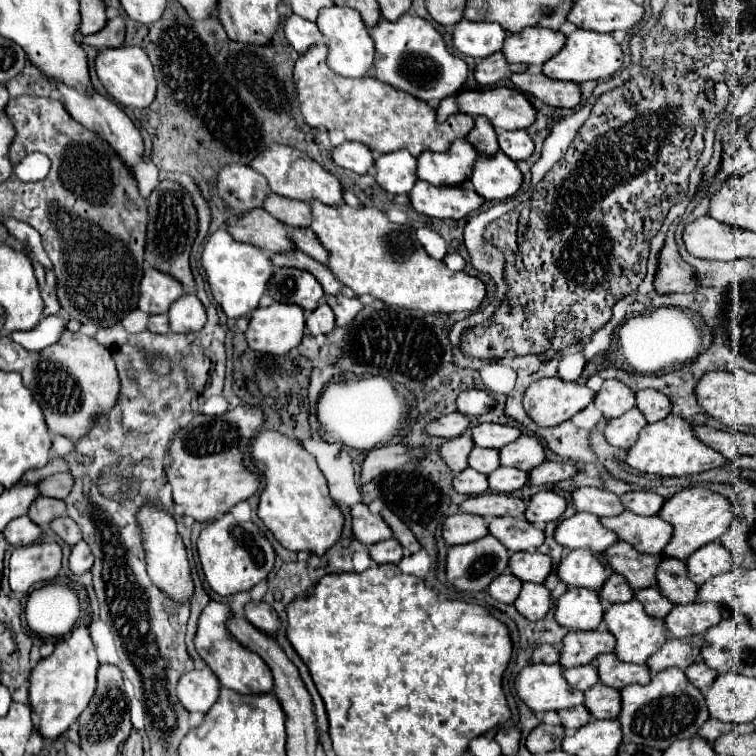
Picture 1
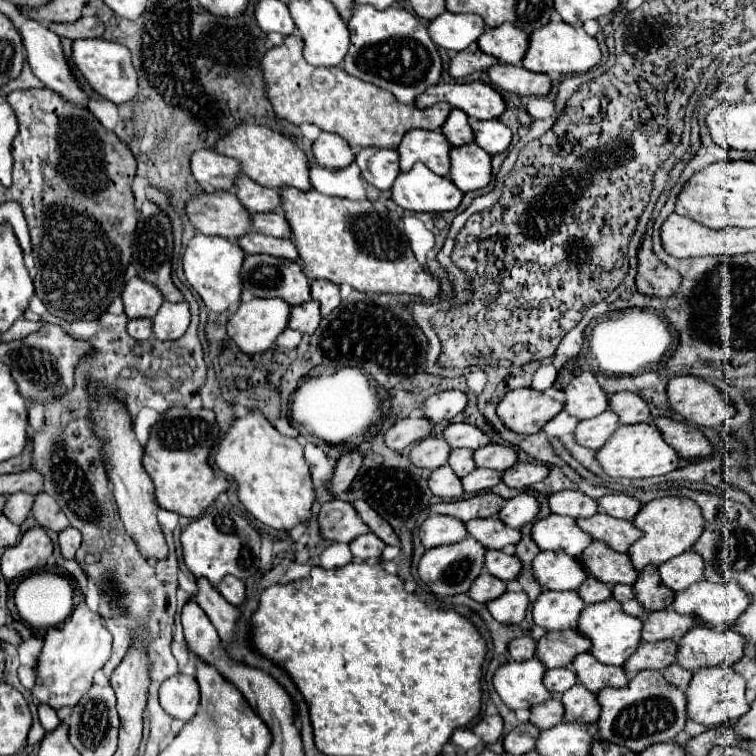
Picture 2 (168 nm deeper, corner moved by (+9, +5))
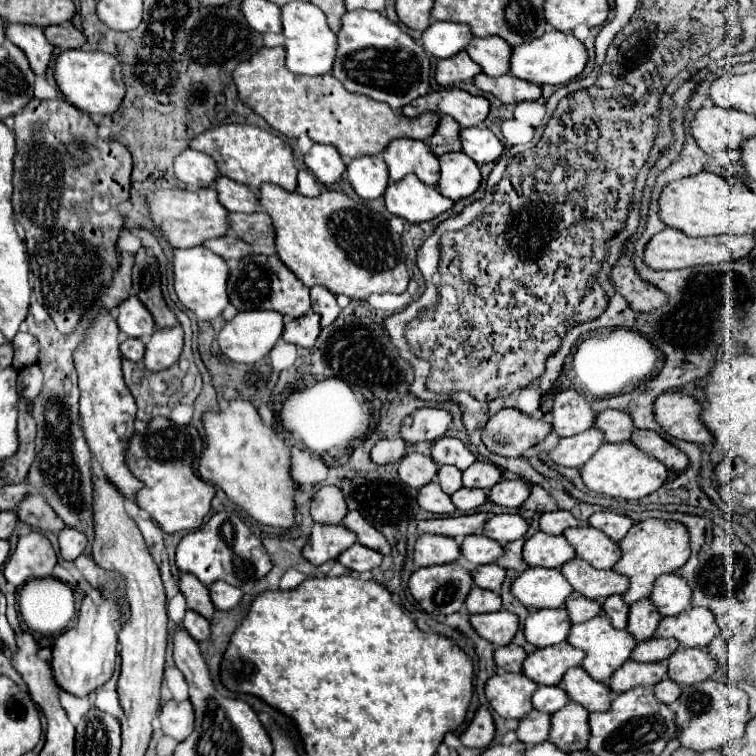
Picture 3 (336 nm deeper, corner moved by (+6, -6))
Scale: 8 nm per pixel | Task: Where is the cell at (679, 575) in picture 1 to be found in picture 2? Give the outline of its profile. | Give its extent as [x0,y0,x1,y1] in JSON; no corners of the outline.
[634,567,674,613]

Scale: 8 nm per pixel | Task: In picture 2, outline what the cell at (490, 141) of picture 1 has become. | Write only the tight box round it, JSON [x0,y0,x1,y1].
[442,109,474,147]

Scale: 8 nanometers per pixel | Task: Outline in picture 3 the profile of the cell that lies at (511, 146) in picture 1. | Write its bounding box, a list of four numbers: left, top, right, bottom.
[461,124,505,164]

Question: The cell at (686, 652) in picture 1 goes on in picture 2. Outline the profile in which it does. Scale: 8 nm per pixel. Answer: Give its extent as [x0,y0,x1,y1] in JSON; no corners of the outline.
[622,641,676,675]

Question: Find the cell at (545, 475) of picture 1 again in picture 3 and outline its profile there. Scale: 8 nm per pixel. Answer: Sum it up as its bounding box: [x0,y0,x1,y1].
[487,478,531,508]

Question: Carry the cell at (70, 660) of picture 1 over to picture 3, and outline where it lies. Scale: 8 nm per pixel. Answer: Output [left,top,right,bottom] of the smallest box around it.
[51,598,119,698]

